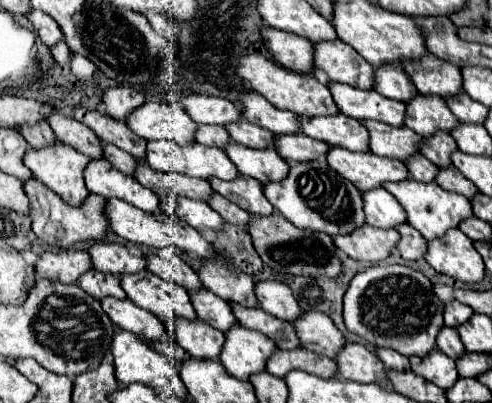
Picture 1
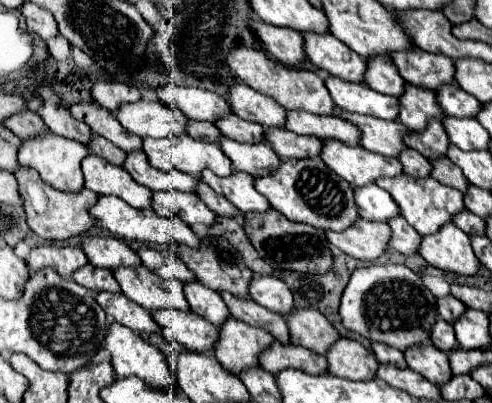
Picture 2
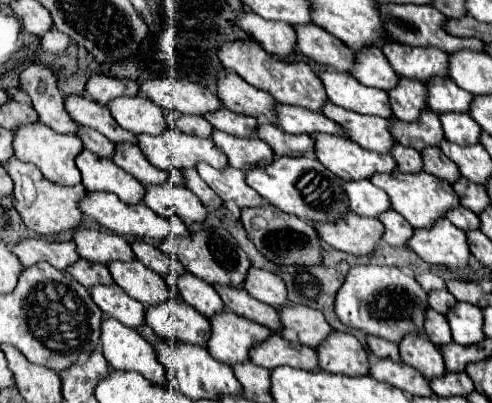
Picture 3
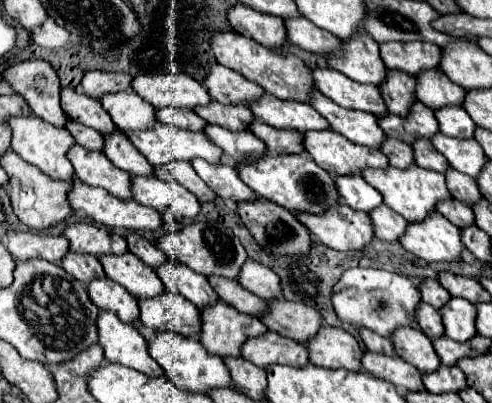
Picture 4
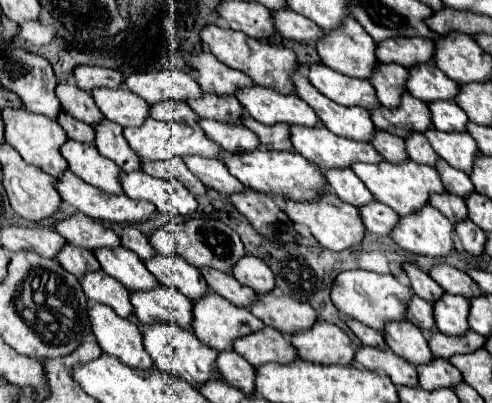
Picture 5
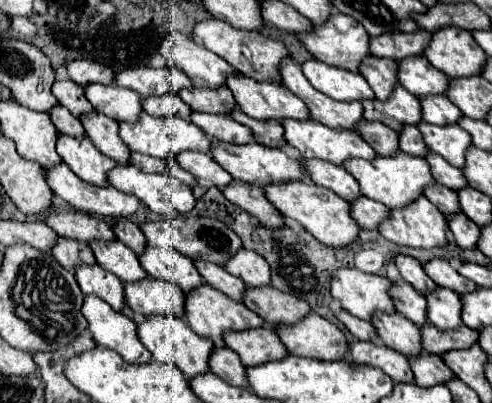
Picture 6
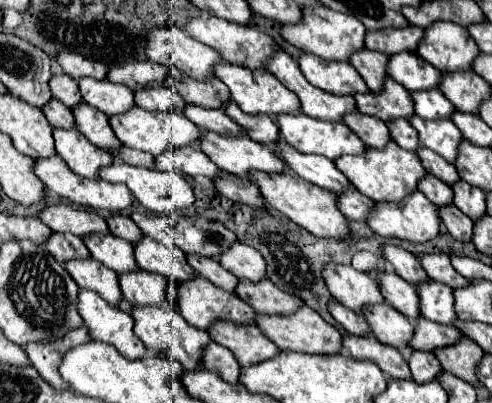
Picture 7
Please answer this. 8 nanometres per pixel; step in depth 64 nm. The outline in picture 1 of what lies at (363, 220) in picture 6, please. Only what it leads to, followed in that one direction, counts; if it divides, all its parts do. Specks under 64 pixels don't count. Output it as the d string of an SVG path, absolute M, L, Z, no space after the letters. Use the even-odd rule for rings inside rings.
M402 224L396 230L402 236L400 244L396 248L404 260L420 260L426 256L428 240L424 240L424 236L420 236L420 232L416 232L410 224Z

